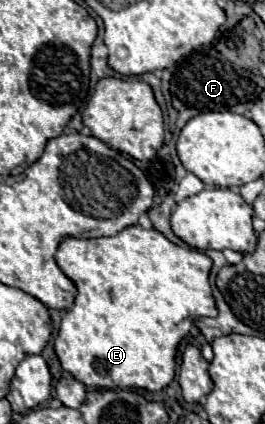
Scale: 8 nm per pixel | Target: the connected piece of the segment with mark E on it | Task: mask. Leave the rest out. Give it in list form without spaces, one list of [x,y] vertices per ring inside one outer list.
[[[129,226],[129,228],[125,228],[123,232],[119,232],[117,236],[111,236],[111,238],[65,238],[59,244],[55,260],[57,260],[59,268],[77,286],[75,306],[73,306],[71,312],[67,312],[63,316],[61,328],[59,328],[57,338],[55,338],[55,354],[59,356],[59,362],[61,362],[63,370],[71,372],[73,378],[83,382],[85,386],[91,386],[91,388],[109,388],[109,390],[143,388],[143,390],[149,390],[149,392],[159,392],[159,390],[167,388],[173,382],[173,378],[175,378],[175,356],[177,356],[177,348],[179,348],[181,340],[189,334],[189,330],[195,324],[195,320],[199,320],[203,316],[217,316],[215,298],[213,298],[213,292],[211,292],[211,286],[209,286],[209,272],[211,272],[213,260],[205,252],[191,250],[187,246],[177,246],[177,244],[169,242],[157,230],[145,230],[141,226]]]

